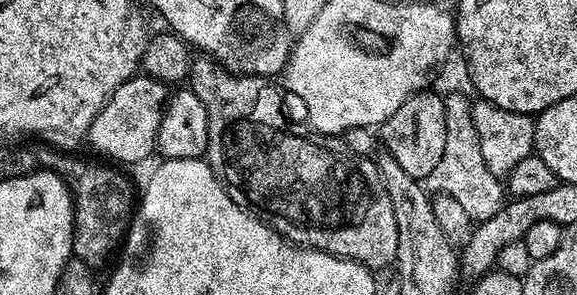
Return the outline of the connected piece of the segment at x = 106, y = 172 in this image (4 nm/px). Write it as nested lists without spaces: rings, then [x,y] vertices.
[[[47,144],[33,145],[31,151],[35,165],[47,168],[63,180],[72,193],[72,211],[74,212],[74,237],[72,253],[77,259],[91,268],[98,268],[125,241],[130,223],[134,218],[134,198],[132,186],[111,165],[99,166],[96,162],[87,162],[84,158],[75,158],[72,152],[57,150]]]

